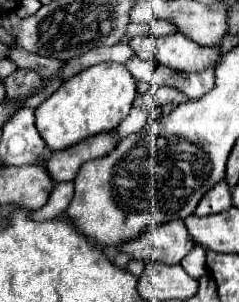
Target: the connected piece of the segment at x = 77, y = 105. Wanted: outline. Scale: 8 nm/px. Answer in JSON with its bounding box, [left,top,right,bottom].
[35,63,137,151]

